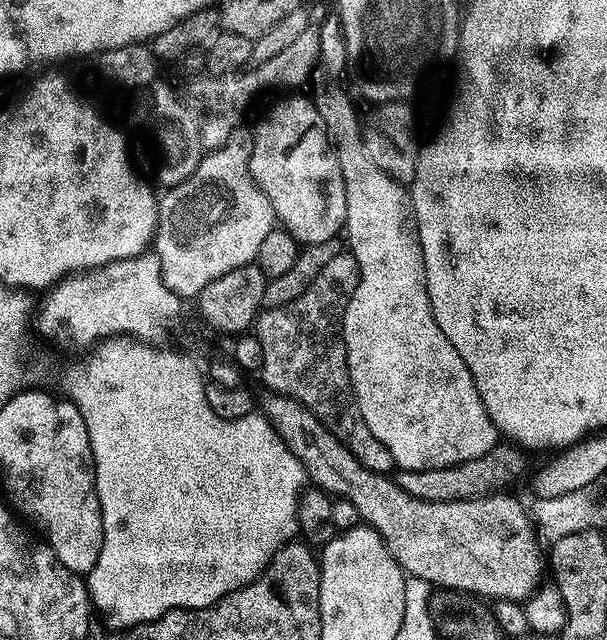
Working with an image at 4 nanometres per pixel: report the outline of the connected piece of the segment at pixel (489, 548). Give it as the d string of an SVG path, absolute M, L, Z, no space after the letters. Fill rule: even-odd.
M269 391L263 392L263 394L263 397L260 397L260 412L262 416L268 419L268 423L276 431L276 435L280 435L280 439L286 444L288 451L292 451L292 455L296 455L296 459L304 467L309 484L323 489L325 493L331 494L335 498L352 503L352 507L356 507L359 518L382 536L382 542L386 544L388 551L392 555L392 559L396 559L396 563L401 567L403 573L411 577L424 579L432 587L460 589L463 593L473 593L474 596L483 599L491 599L490 597L494 597L493 600L495 602L516 601L522 603L539 588L540 582L543 580L543 578L541 579L543 542L536 532L536 526L531 514L528 512L527 506L525 509L516 498L509 497L509 492L499 491L490 494L489 497L477 497L476 499L468 499L467 501L449 501L448 503L432 503L424 499L414 498L408 491L404 491L399 487L393 476L385 473L377 473L368 467L364 467L364 463L360 463L360 459L356 459L356 455L352 455L352 451L348 451L348 447L344 447L344 443L340 443L340 439L336 439L336 435L332 435L332 431L328 431L325 423L308 407L304 407L300 402L292 399L288 395L280 395L279 393L271 393Z

